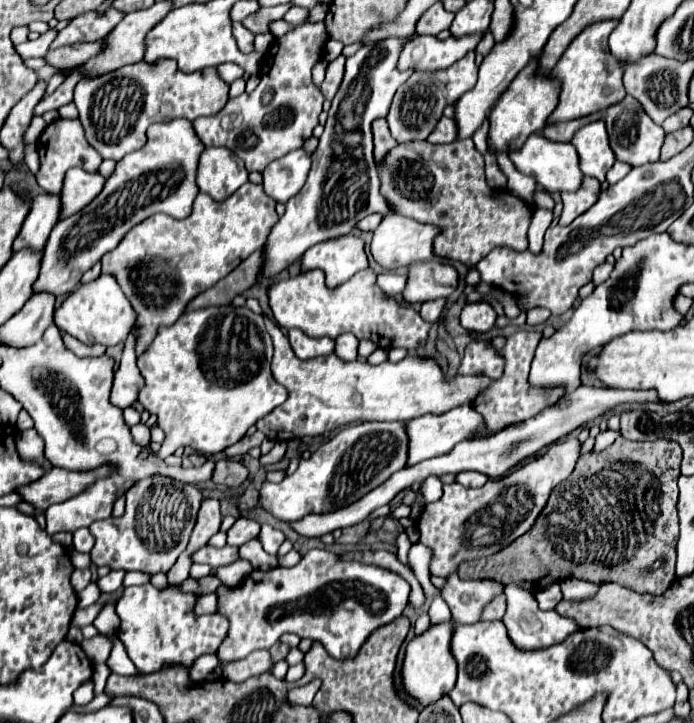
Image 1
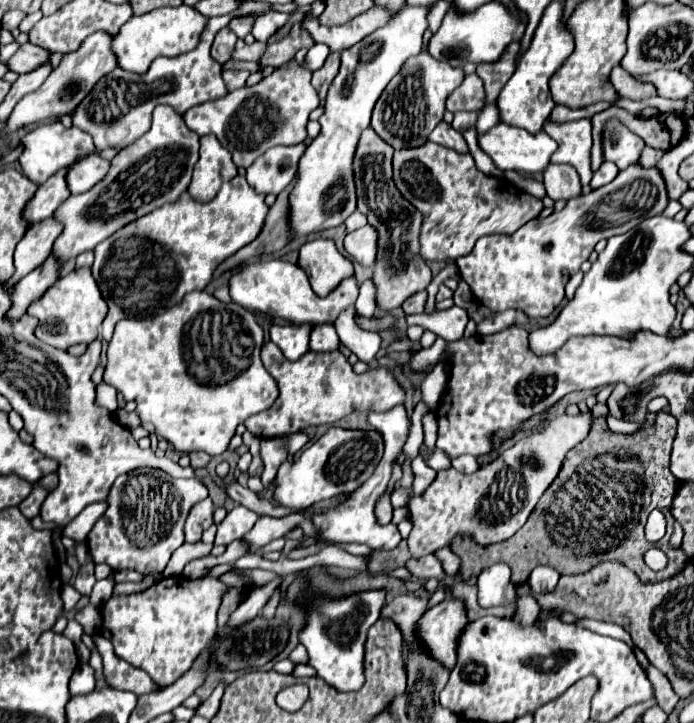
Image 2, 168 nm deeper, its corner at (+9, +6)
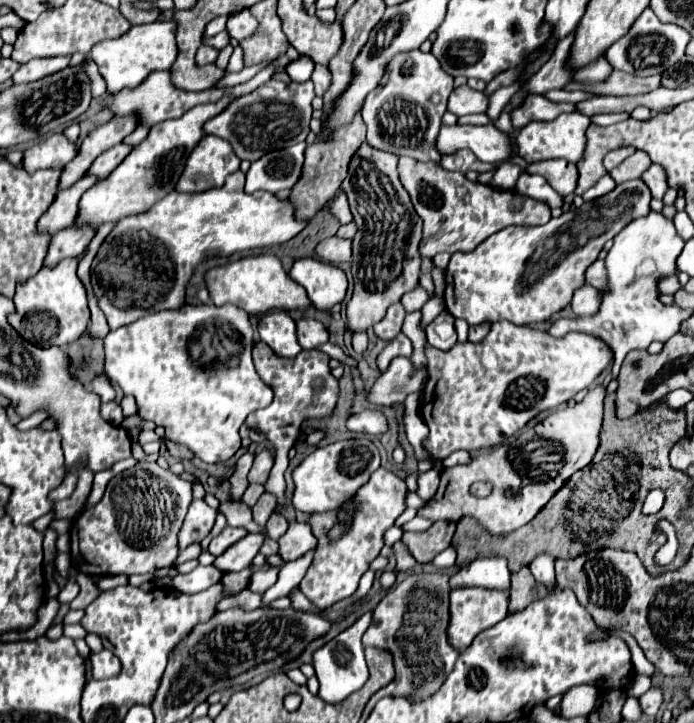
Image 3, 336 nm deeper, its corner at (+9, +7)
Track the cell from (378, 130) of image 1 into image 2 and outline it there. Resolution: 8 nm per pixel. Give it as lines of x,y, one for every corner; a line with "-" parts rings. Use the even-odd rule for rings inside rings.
372,128
360,134
356,156
352,160
352,170
356,176
356,210
368,218
370,226
376,226
378,252
376,264
372,266
372,282
376,286
376,306
390,312
412,296
414,292
426,290
432,280
432,272
418,252
418,226
422,224
422,214
400,196
392,180
392,154
394,148
388,146

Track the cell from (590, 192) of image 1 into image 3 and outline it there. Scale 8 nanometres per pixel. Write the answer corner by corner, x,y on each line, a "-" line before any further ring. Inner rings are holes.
550,159
550,161
538,161
538,163
532,163
528,169
528,173
538,173
542,175
550,187
560,193
562,197
564,195
570,195
574,193
576,189
576,181
578,181
578,169
576,165
564,161
564,159

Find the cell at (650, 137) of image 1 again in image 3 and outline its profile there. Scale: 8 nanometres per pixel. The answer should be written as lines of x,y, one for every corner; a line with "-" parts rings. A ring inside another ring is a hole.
616,147
616,149
612,149
606,157
604,157
604,167
608,169
608,171
612,171
614,167
618,167
626,157
630,157
632,153
634,153
636,149
634,147

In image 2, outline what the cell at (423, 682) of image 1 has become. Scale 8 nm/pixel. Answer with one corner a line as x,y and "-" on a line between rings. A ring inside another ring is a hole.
448,596
422,616
420,640
434,660
452,670
456,664
456,648
460,632
468,624
470,620
466,616
466,604
458,598

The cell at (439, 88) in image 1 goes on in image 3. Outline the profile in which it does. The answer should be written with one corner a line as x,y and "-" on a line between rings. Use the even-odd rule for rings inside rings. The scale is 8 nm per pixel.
414,49
396,55
396,59
388,63
388,81
382,81
380,87
368,95
362,107
362,119
368,127
366,141
376,149
394,155
408,155
420,161
440,161
436,137
440,133
442,115
452,89
454,77
440,67
432,53

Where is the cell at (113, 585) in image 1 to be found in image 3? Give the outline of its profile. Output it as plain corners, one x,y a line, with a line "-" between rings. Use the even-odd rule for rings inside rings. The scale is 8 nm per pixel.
68,581
66,587
60,591
58,599
60,599
60,603
70,603
78,593
80,593
80,585
76,581

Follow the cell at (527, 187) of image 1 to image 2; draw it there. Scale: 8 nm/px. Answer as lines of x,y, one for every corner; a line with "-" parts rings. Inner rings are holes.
490,102
484,106
484,110
478,114
478,122
476,122
476,128
478,132
486,132
488,128
496,126
500,122
500,112
496,108
496,102

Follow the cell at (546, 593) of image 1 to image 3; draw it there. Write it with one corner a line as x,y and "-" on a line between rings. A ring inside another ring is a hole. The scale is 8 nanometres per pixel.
540,555
530,563
530,571
534,575
534,579
546,587
552,587
556,583
556,575
554,575
554,559
550,555

